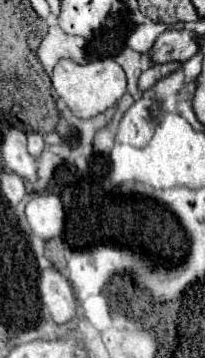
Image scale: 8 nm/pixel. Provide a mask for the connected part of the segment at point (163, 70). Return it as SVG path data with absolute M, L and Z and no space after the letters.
M174 62L174 64L162 64L162 66L150 66L146 72L142 72L142 76L140 76L140 80L138 80L138 88L140 88L142 92L148 92L160 76L170 74L170 72L176 70L178 66L180 66L178 62Z

